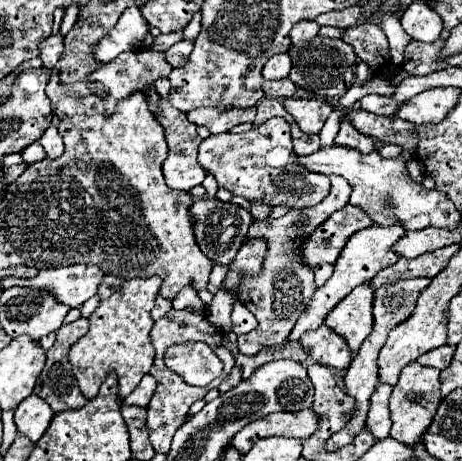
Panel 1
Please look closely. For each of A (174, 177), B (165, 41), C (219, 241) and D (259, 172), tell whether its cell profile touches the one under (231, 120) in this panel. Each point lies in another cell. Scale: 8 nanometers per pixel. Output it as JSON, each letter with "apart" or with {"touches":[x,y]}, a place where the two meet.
{"A":{"touches":[190,121]},"B":"apart","C":"apart","D":{"touches":[219,133]}}

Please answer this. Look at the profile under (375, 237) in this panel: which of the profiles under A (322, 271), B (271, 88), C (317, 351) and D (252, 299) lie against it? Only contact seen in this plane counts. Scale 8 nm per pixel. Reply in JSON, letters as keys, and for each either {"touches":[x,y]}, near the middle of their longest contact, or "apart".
{"A":{"touches":[327,278]},"B":"apart","C":{"touches":[310,330]},"D":{"touches":[302,312]}}

